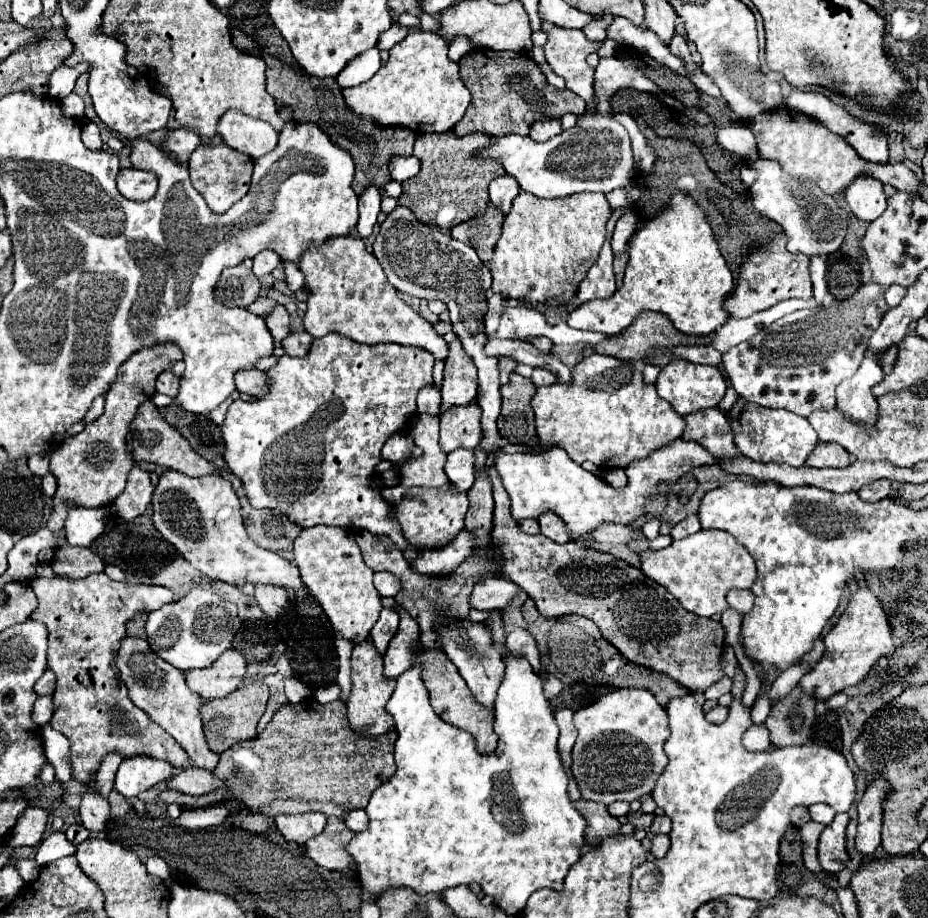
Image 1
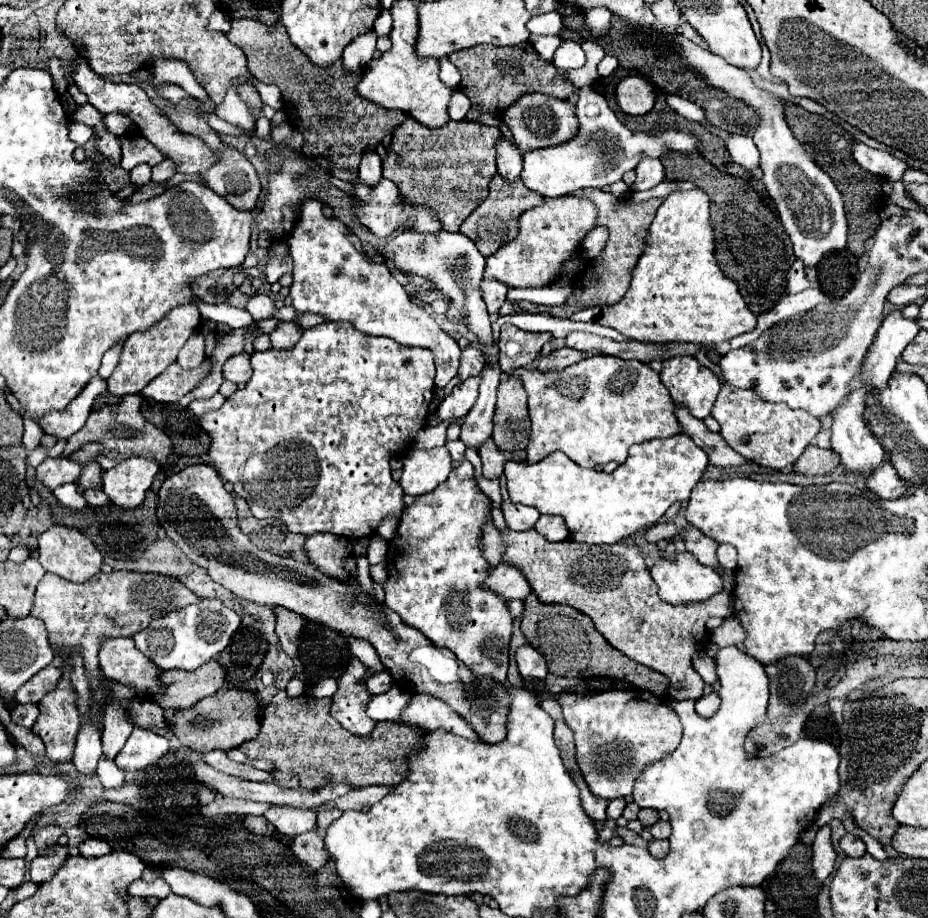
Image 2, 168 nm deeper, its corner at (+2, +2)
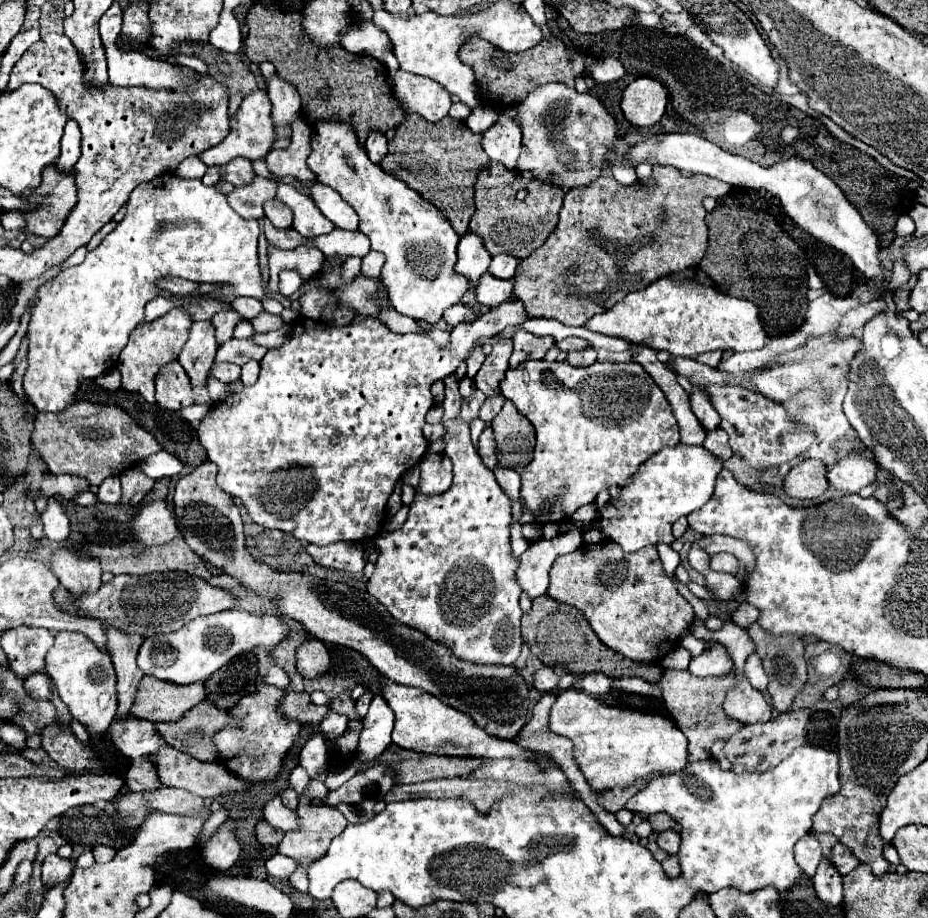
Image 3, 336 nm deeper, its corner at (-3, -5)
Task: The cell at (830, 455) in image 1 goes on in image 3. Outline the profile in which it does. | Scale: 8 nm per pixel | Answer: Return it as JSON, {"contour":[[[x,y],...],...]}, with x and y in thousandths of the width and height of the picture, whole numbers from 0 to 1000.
{"contour":[[[865,500],[861,507],[855,507],[846,517],[844,533],[848,539],[859,544],[876,544],[887,539],[893,533],[889,504],[883,500]]]}

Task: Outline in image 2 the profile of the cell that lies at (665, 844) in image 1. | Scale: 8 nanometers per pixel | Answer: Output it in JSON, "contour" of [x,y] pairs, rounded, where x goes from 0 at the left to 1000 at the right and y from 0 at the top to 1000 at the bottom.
{"contour":[[[703,915],[698,926],[700,926],[700,930],[705,935],[716,935],[720,930],[720,926],[722,926],[722,919],[720,919],[720,915]]]}

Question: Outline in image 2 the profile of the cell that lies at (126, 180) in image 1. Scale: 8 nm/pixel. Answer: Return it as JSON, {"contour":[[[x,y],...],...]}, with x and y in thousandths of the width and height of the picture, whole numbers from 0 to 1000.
{"contour":[[[177,174],[164,183],[164,198],[179,198],[190,190],[190,179],[185,174]]]}

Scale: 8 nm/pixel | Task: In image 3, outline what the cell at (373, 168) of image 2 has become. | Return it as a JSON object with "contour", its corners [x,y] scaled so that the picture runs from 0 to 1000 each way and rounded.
{"contour":[[[408,143],[398,145],[398,149],[393,154],[393,164],[395,164],[400,178],[408,180],[413,175],[413,171],[417,169],[417,151],[415,151],[415,147],[411,147]]]}

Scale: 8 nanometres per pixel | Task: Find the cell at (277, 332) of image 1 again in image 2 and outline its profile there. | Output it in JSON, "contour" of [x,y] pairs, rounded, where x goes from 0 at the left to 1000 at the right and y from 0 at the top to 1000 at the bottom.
{"contour":[[[274,320],[267,331],[265,331],[265,338],[272,342],[274,349],[284,349],[284,346],[293,346],[293,340],[297,338],[295,333],[295,327],[287,320]]]}

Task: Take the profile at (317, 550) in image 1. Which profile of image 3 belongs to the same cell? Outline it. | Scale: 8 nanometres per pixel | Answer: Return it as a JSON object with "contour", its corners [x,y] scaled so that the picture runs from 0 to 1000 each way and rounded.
{"contour":[[[408,737],[411,755],[419,770],[426,777],[426,794],[423,794],[423,809],[436,816],[445,816],[452,820],[469,820],[469,822],[495,822],[495,825],[527,825],[527,827],[542,827],[542,825],[564,825],[570,822],[568,816],[557,812],[555,807],[544,807],[525,801],[518,792],[510,788],[508,781],[497,779],[497,775],[475,766],[471,759],[462,757],[456,751],[445,751],[436,746],[428,746],[421,740]]]}

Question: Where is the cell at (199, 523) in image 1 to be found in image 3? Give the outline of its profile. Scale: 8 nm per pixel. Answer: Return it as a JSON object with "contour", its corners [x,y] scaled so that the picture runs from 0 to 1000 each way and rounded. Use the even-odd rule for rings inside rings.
{"contour":[[[221,502],[204,517],[197,517],[189,528],[189,565],[191,576],[197,578],[199,592],[217,605],[227,618],[242,622],[260,635],[260,639],[288,650],[305,672],[311,672],[327,681],[327,685],[344,698],[370,703],[387,709],[398,722],[430,746],[452,748],[484,770],[505,779],[523,798],[538,805],[555,805],[555,801],[568,788],[568,744],[553,727],[538,724],[512,724],[495,720],[482,705],[475,705],[458,690],[439,683],[423,674],[398,644],[376,639],[365,633],[350,633],[335,624],[298,622],[288,613],[277,613],[268,605],[262,585],[262,568],[251,541],[234,531],[234,507]],[[484,716],[486,724],[475,727],[475,718]]]}

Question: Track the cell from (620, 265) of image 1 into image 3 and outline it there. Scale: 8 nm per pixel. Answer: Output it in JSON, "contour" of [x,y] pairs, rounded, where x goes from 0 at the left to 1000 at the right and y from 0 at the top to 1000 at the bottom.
{"contour":[[[704,180],[702,193],[686,195],[678,204],[652,191],[641,195],[641,199],[635,199],[635,204],[617,204],[609,210],[602,245],[596,256],[592,256],[579,273],[561,284],[553,304],[553,321],[564,328],[572,345],[592,345],[609,354],[630,354],[630,350],[639,343],[656,339],[667,330],[667,326],[673,326],[682,317],[695,315],[706,304],[753,289],[762,271],[762,230],[758,225],[758,217],[779,215],[786,206],[788,202],[775,195],[762,191],[736,193],[734,186],[714,180]]]}

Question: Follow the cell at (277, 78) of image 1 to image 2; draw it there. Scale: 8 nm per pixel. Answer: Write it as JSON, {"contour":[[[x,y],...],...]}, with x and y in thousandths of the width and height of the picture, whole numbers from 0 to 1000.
{"contour":[[[261,20],[261,22],[250,22],[250,33],[244,37],[246,44],[256,50],[267,68],[269,78],[284,92],[297,92],[304,98],[304,111],[306,111],[306,122],[310,135],[315,135],[319,142],[325,144],[328,148],[328,161],[325,168],[330,172],[356,172],[356,190],[366,194],[366,196],[381,196],[386,192],[386,179],[390,174],[390,168],[397,161],[405,161],[416,146],[422,146],[422,142],[435,133],[438,124],[431,120],[418,120],[412,118],[394,107],[390,107],[384,100],[384,94],[390,85],[390,78],[377,78],[369,72],[369,63],[360,68],[358,72],[345,74],[332,65],[328,57],[323,57],[315,46],[308,35],[308,31],[300,24],[297,28],[287,28],[284,24],[276,20]]]}

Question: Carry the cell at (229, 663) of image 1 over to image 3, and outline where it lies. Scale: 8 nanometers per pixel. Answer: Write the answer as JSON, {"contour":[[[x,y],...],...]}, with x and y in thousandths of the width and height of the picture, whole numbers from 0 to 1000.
{"contour":[[[154,737],[141,779],[158,783],[165,788],[191,785],[204,772],[223,761],[221,744],[206,744],[204,748],[191,748],[189,744],[178,744],[173,740]]]}

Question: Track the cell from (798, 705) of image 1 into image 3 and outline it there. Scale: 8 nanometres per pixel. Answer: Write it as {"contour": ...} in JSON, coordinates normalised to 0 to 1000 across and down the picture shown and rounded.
{"contour":[[[816,679],[807,681],[807,692],[816,703],[816,711],[822,718],[822,727],[824,727],[824,733],[829,737],[827,753],[831,757],[833,770],[837,775],[848,775],[855,768],[859,755],[863,755],[867,744],[870,744],[870,722],[865,718],[867,703],[857,694],[833,694],[827,687],[822,687]]]}

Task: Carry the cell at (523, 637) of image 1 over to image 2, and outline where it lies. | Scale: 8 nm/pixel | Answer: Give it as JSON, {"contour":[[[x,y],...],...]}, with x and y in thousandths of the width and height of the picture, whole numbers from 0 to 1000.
{"contour":[[[569,702],[558,706],[556,710],[556,721],[563,739],[575,739],[575,741],[586,741],[591,736],[591,725],[584,712],[573,708]]]}

